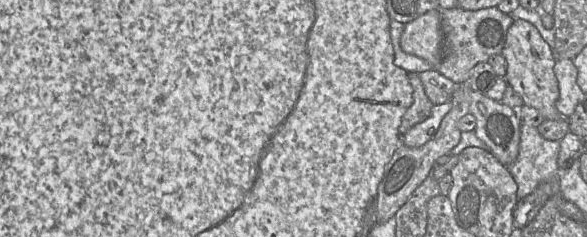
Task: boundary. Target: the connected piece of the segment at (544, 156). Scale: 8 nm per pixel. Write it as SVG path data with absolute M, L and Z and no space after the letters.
M521 123L518 156L514 161L514 163L510 165L509 169L510 173L512 174L517 184L516 194L518 201L531 194L541 182L556 180L559 150L560 150L560 141L547 140L540 135L537 127Z

